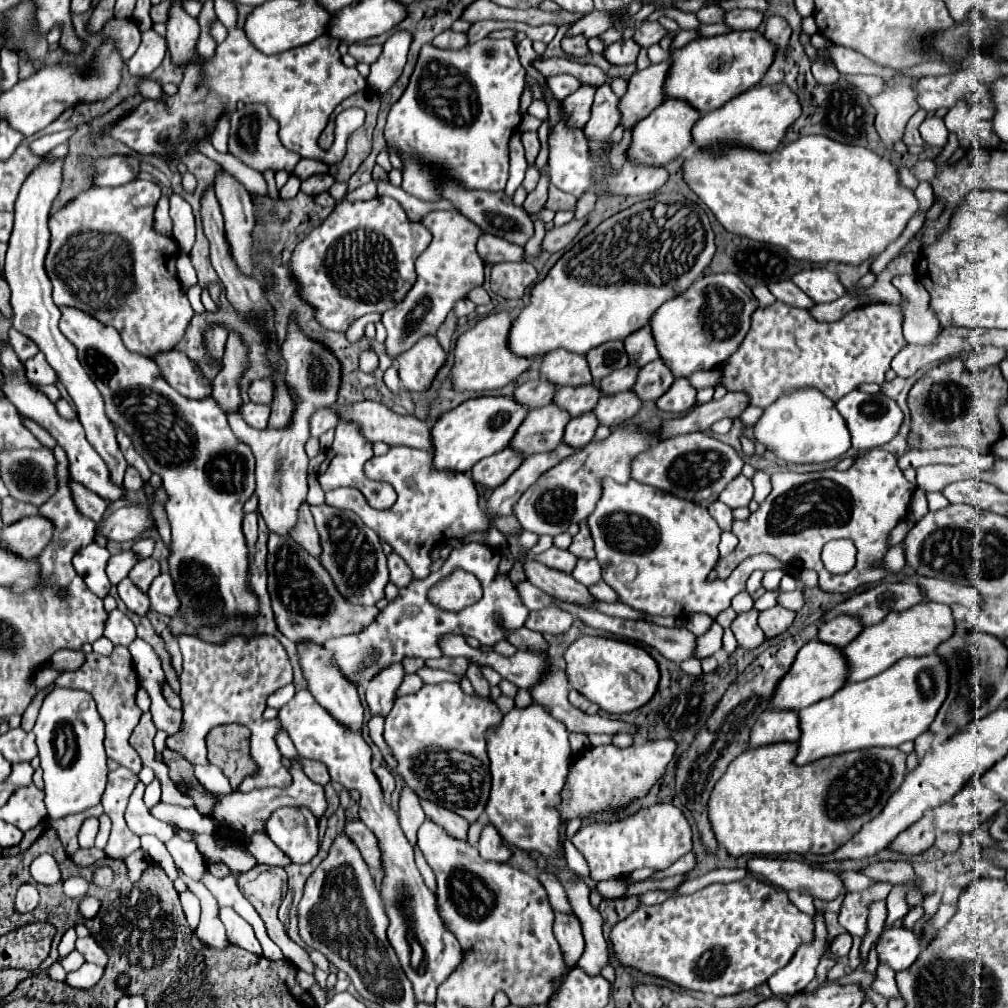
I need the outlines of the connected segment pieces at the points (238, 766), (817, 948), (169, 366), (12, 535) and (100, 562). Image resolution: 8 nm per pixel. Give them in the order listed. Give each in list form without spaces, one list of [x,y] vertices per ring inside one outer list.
[[[221,725],[207,735],[209,763],[219,765],[231,787],[243,781],[243,777],[255,771],[255,763],[249,755],[249,729],[243,725]]]
[[[817,913],[815,941],[811,945],[803,945],[803,949],[799,949],[799,953],[795,953],[795,957],[767,981],[773,993],[795,995],[809,985],[809,981],[815,977],[815,967],[819,965],[819,957],[827,947],[825,937],[827,937],[827,927],[823,923],[823,915]]]
[[[171,349],[167,353],[155,355],[153,359],[159,365],[163,379],[171,383],[173,389],[177,389],[181,395],[191,399],[211,395],[211,387],[201,369],[197,367],[197,363],[191,363],[183,351]]]
[[[41,515],[23,517],[21,521],[3,527],[1,543],[3,547],[17,551],[21,557],[39,555],[53,537],[53,523]]]
[[[89,543],[73,557],[75,571],[85,579],[87,587],[99,597],[105,597],[111,587],[111,581],[105,573],[107,559],[109,551],[105,547],[99,547],[97,543]]]

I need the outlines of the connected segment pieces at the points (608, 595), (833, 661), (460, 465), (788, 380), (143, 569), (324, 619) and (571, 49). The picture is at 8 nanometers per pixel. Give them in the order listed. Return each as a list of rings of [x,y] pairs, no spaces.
[[[599,581],[599,585],[589,587],[589,591],[591,591],[591,595],[595,595],[595,599],[599,599],[599,601],[605,601],[605,603],[617,603],[617,601],[619,601],[617,593],[615,593],[605,581]]]
[[[813,639],[799,649],[791,669],[779,679],[769,707],[771,709],[791,709],[791,711],[809,707],[821,699],[827,699],[837,689],[841,689],[845,685],[845,675],[847,675],[847,663],[841,657],[841,651],[833,645]]]
[[[475,397],[459,407],[443,413],[431,427],[431,455],[433,467],[439,471],[467,473],[477,461],[505,449],[521,425],[527,407],[515,403],[511,397]]]
[[[775,301],[771,307],[757,309],[751,317],[751,329],[743,339],[741,347],[735,355],[723,363],[723,379],[721,383],[729,391],[745,391],[751,395],[751,405],[769,407],[781,395],[791,393],[795,389],[813,387],[821,391],[831,401],[839,401],[859,383],[883,383],[885,371],[893,357],[907,345],[903,337],[903,311],[901,305],[889,303],[869,303],[863,307],[855,307],[841,321],[835,323],[819,323],[805,309],[797,309]]]
[[[153,557],[139,561],[129,573],[129,577],[135,581],[135,585],[139,585],[139,589],[143,589],[143,591],[147,591],[147,585],[151,585],[155,575],[159,575],[159,561]]]
[[[271,533],[269,535],[269,595],[273,603],[275,623],[277,629],[291,641],[315,641],[325,643],[333,637],[341,635],[353,635],[365,629],[375,621],[379,615],[377,607],[367,609],[355,609],[353,605],[347,605],[343,597],[335,591],[331,585],[329,573],[319,565],[315,557],[311,557],[297,541],[285,535]]]
[[[577,35],[577,37],[565,37],[561,41],[561,47],[567,55],[573,55],[573,57],[585,57],[589,53],[589,47],[587,47],[587,39],[583,35]]]

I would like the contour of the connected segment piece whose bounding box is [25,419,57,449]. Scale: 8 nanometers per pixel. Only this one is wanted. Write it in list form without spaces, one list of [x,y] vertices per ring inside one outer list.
[[[25,419],[25,425],[29,427],[29,431],[41,441],[41,445],[45,445],[47,449],[55,449],[57,442],[56,440],[49,434],[43,427],[39,427],[39,425],[33,425],[33,421],[27,421]]]

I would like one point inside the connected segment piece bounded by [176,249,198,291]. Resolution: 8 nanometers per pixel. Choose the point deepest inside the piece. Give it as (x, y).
(187, 275)

